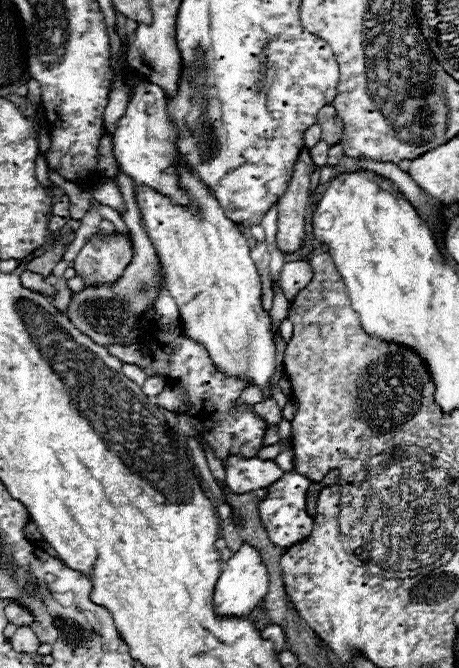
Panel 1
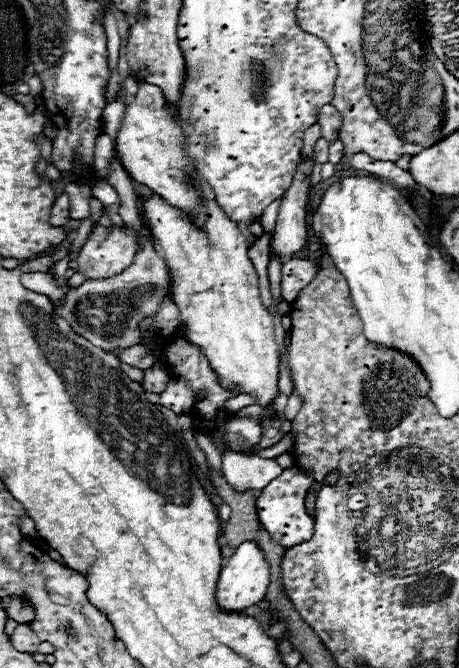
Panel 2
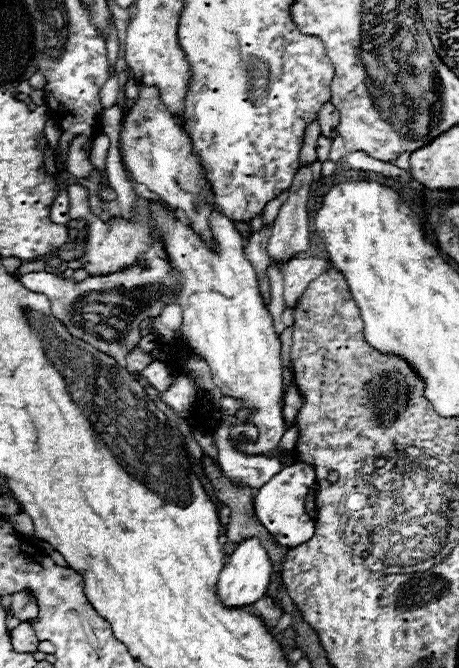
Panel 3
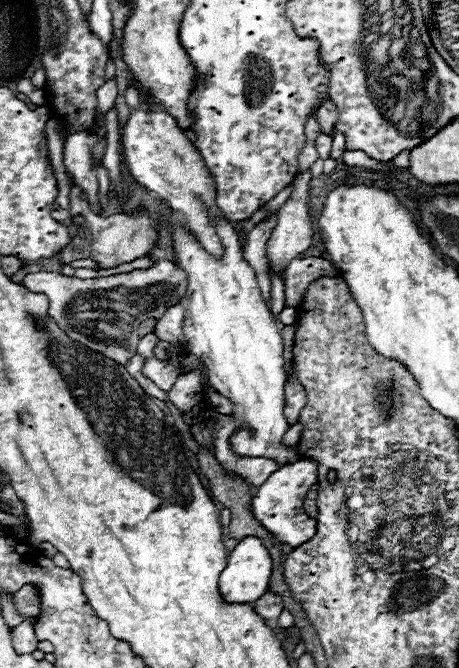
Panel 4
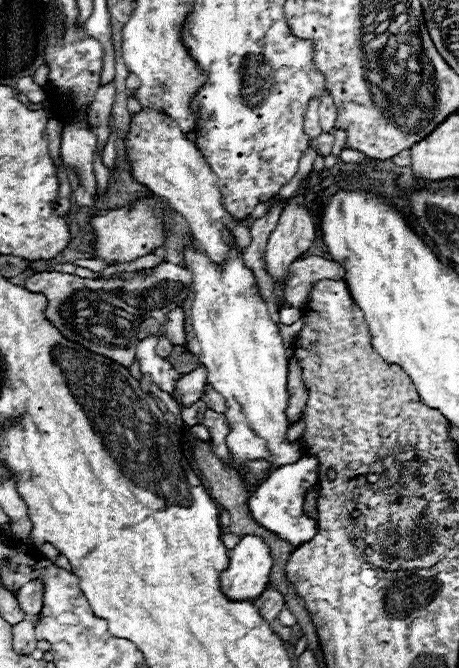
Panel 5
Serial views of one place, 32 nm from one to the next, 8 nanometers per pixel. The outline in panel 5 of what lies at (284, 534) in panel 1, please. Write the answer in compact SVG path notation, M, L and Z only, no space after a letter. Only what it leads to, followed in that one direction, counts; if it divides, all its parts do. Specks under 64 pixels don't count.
M302 456L298 462L294 464L286 464L286 466L280 466L278 470L274 470L266 480L264 484L260 484L260 488L252 494L250 498L250 512L252 512L252 518L268 528L272 534L280 536L282 540L290 542L292 546L300 546L308 540L312 540L312 536L316 536L316 530L318 530L318 524L316 520L308 518L302 510L302 504L304 504L304 498L306 498L306 492L318 482L318 460L316 456Z

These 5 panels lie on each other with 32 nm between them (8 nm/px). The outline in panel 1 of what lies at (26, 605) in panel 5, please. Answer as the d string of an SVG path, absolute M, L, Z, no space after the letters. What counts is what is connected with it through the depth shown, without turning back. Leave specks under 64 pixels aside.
M8 602L6 604L6 620L20 626L30 626L32 624L32 614L24 608L20 608L16 602Z

